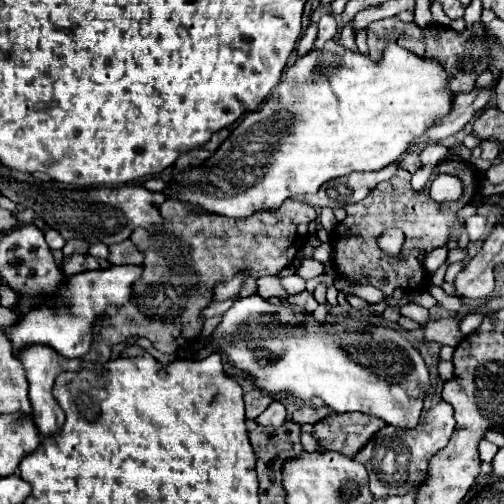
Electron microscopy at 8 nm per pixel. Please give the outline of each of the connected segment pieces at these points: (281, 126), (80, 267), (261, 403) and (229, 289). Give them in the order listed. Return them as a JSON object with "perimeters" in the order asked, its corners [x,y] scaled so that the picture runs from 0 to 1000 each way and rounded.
{"perimeters":[[[[651,79],[639,99],[619,99],[615,107],[591,115],[587,127],[575,131],[567,139],[567,147],[560,151],[560,159],[548,167],[548,175],[540,179],[532,198],[508,222],[488,226],[484,238],[476,238],[460,254],[460,266],[440,282],[440,290],[413,317],[377,333],[373,341],[361,337],[349,349],[341,349],[329,365],[329,373],[321,377],[321,385],[329,393],[345,393],[345,397],[361,401],[373,417],[381,417],[389,425],[409,421],[409,425],[452,429],[452,433],[488,433],[488,429],[500,429],[508,421],[540,421],[540,417],[552,417],[560,409],[560,401],[571,393],[587,393],[591,385],[631,381],[631,373],[659,353],[690,349],[694,341],[742,341],[742,337],[770,329],[774,321],[790,317],[806,302],[810,286],[817,278],[833,274],[845,262],[845,254],[857,250],[861,238],[869,238],[873,230],[885,230],[893,222],[893,214],[897,214],[897,187],[889,183],[889,151],[881,151],[881,135],[873,135],[873,127],[865,127],[857,119],[833,119],[817,103],[794,95],[790,87],[770,87],[762,115],[754,123],[738,123],[734,111],[718,111],[714,103],[694,103],[683,91],[675,91],[667,79]]],[[[143,504],[123,516],[123,538],[131,548],[143,548],[171,536],[198,536],[214,532],[218,524],[202,512],[183,512],[179,504]]],[[[512,770],[484,782],[484,806],[488,806],[488,829],[508,833],[544,794],[556,794],[552,786],[536,786]]],[[[468,544],[456,560],[429,567],[429,575],[425,575],[425,595],[429,595],[429,599],[440,599],[440,595],[452,595],[452,591],[464,591],[464,587],[476,579],[480,563],[484,563],[492,552],[496,552],[492,544]]]]}

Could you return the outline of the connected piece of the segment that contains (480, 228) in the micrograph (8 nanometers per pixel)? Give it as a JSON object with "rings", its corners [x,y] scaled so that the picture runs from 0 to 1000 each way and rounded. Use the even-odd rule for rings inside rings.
{"rings":[[[944,425],[944,429],[929,433],[921,444],[925,444],[925,456],[929,456],[937,480],[944,480],[944,476],[956,472],[956,464],[960,464],[960,456],[964,456],[964,433],[960,433],[960,429]]]}

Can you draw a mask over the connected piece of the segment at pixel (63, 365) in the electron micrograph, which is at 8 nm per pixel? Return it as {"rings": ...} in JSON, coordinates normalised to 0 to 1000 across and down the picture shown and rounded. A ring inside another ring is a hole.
{"rings":[[[63,683],[63,687],[52,687],[36,698],[36,710],[52,734],[52,746],[56,746],[56,762],[60,762],[60,802],[63,802],[63,825],[67,825],[67,841],[75,845],[79,861],[107,861],[123,849],[127,841],[127,817],[119,810],[119,802],[107,794],[103,786],[103,766],[107,766],[107,754],[119,738],[135,734],[135,730],[151,730],[151,722],[143,722],[143,714],[119,706],[107,690],[99,687],[87,687],[87,683]]]}

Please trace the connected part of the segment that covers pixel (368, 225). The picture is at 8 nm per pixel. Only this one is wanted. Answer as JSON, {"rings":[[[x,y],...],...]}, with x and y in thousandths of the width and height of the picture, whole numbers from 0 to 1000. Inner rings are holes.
{"rings":[[[806,306],[794,321],[794,333],[770,361],[754,361],[714,405],[687,413],[687,433],[663,452],[659,460],[659,492],[663,512],[659,528],[667,532],[671,548],[687,552],[698,567],[702,563],[738,563],[762,579],[766,591],[778,587],[786,571],[798,571],[810,583],[845,579],[853,563],[853,544],[845,540],[841,524],[829,516],[833,500],[853,500],[869,488],[881,488],[889,480],[889,460],[897,452],[913,456],[913,440],[905,433],[909,413],[929,405],[929,397],[940,389],[948,373],[948,349],[940,349],[940,333],[917,317],[881,317],[877,341],[881,345],[905,345],[917,357],[917,393],[909,401],[873,405],[853,393],[849,369],[837,377],[817,377],[813,353],[833,333],[833,317],[825,306]],[[802,421],[806,440],[786,440],[786,425]],[[790,448],[806,460],[806,480],[798,488],[798,500],[790,512],[770,512],[746,484],[754,460],[762,452]]]}

